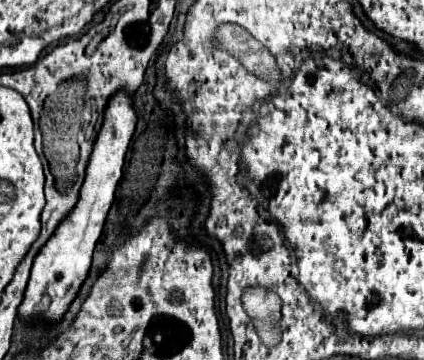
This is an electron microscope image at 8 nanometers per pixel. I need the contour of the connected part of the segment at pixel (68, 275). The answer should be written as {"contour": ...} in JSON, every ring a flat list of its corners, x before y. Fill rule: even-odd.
{"contour":[[117,91,117,95,113,95,113,99,109,99,105,107,105,119,93,143,89,163,85,167,85,179,79,189,79,199,71,209,71,213,67,213,63,223,57,225,57,229,53,231,53,235,41,247,41,251,33,261,25,299,19,307,19,315,25,321,33,315,43,315,45,321,57,323,67,311,67,307,71,305,71,301,75,299,79,287,83,285,87,271,91,267,91,255,93,255,95,243,101,235,107,211,115,199,117,183,123,175,125,153,133,137,135,125,137,125,137,111,135,111,133,97,125,91]]}

